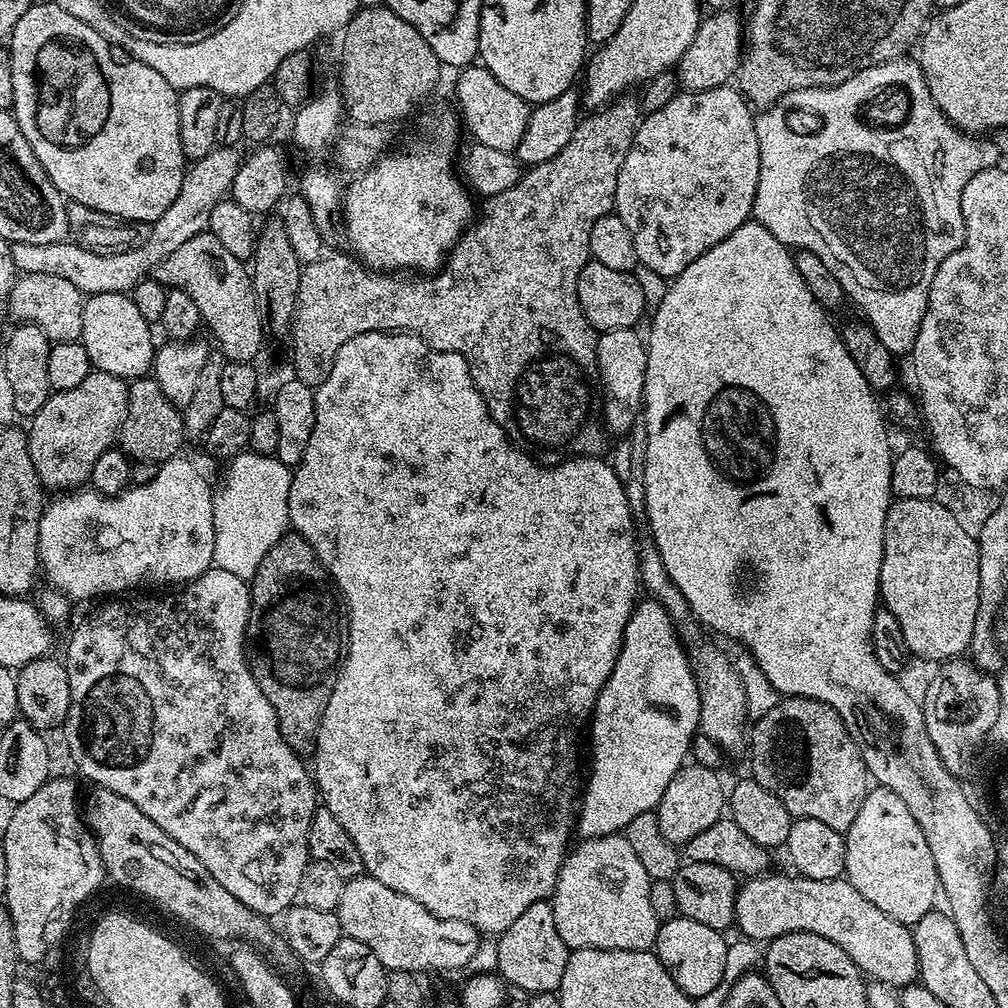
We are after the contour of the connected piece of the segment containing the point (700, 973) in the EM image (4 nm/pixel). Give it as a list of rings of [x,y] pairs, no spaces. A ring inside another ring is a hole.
[[[677,914],[673,920],[663,921],[656,935],[654,951],[662,966],[678,982],[678,986],[693,998],[702,994],[710,994],[710,990],[721,987],[725,983],[726,950],[729,941],[724,932],[714,930],[710,926],[702,926],[702,922],[694,922],[690,918]]]

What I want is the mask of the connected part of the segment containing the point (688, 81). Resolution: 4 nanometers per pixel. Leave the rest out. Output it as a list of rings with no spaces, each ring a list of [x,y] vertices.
[[[716,10],[708,15],[701,19],[694,42],[690,42],[674,69],[679,87],[689,92],[725,87],[731,81],[728,79],[739,73],[740,61],[746,51],[746,28],[736,10]]]

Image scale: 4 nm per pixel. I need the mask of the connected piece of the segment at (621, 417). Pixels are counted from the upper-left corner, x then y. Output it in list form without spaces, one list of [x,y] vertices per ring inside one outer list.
[[[619,328],[599,333],[596,341],[596,366],[602,381],[602,392],[604,388],[602,423],[609,433],[628,433],[635,420],[642,416],[647,357],[647,347],[637,337],[634,328]]]

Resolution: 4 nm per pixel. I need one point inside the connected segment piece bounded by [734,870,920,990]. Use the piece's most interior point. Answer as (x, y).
(768, 905)

